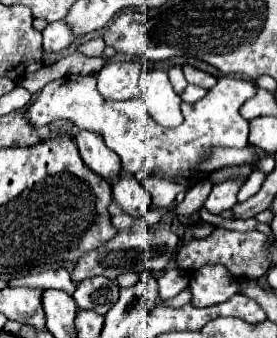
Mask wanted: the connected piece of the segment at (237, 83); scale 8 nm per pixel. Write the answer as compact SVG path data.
M64 75L62 79L50 81L40 91L36 103L32 103L26 109L26 115L28 115L30 123L36 125L36 127L44 127L44 125L48 125L50 121L56 121L56 119L70 119L78 129L96 131L98 135L102 135L104 143L114 153L118 153L118 157L122 161L122 171L124 173L138 173L138 171L146 169L150 173L154 173L154 175L190 175L190 173L194 173L194 169L200 163L202 155L210 147L246 147L248 145L248 121L240 115L240 107L254 93L256 93L256 85L252 81L248 81L248 79L234 77L234 75L218 77L216 87L212 87L204 99L200 99L194 105L182 103L184 123L180 127L164 129L164 127L160 127L158 123L152 121L152 117L148 115L142 99L112 101L112 99L106 99L106 97L102 97L98 93L96 77L92 77L92 75Z

